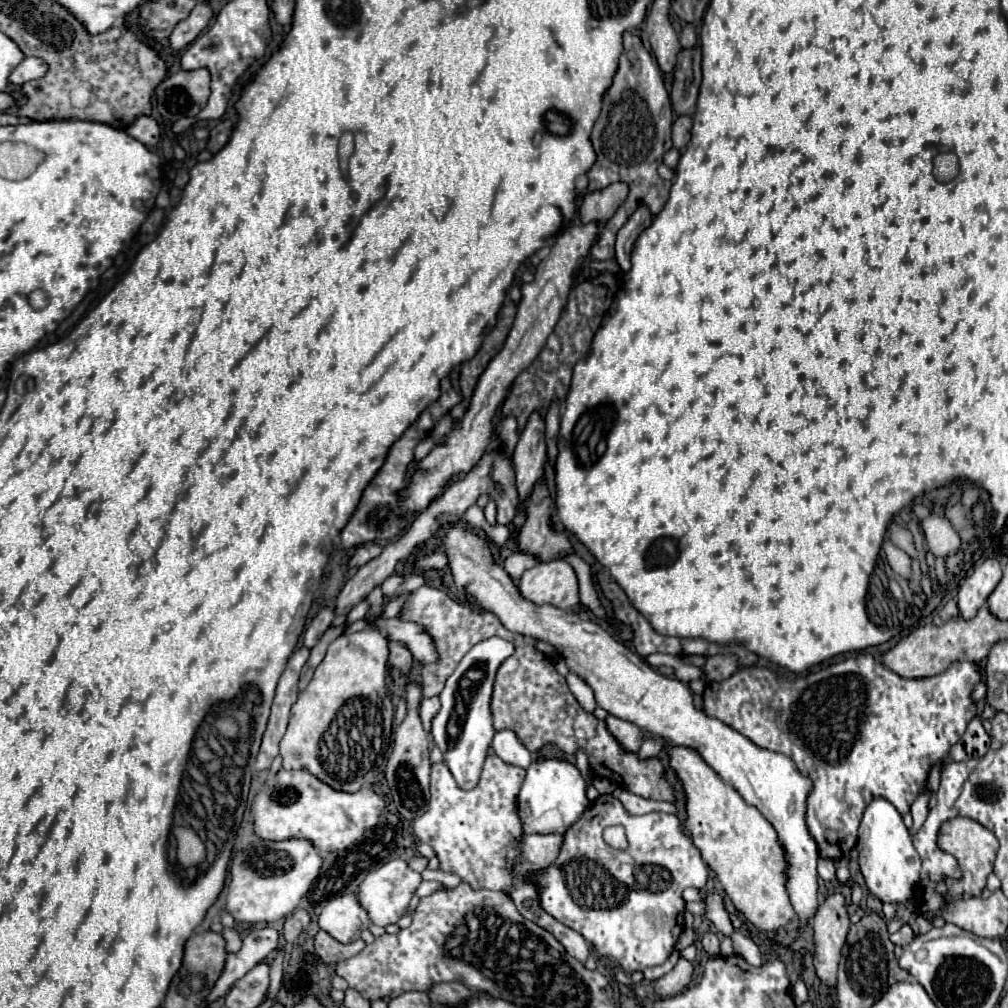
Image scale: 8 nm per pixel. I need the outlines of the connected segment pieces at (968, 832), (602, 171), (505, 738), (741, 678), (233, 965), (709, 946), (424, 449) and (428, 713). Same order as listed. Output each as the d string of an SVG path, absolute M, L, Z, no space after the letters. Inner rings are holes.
M951 818L939 828L937 846L943 852L949 852L951 856L955 856L959 862L959 870L961 870L961 878L947 880L949 896L953 896L953 898L981 896L985 882L987 882L987 876L993 872L993 862L997 858L997 848L999 848L997 838L987 828L973 822L971 818Z
M625 32L623 34L625 52L619 58L619 70L613 78L613 86L607 90L603 98L601 114L591 132L591 142L597 152L597 162L587 172L589 174L589 190L599 190L609 186L611 182L623 180L631 186L629 200L623 204L625 212L631 214L639 202L647 204L653 214L661 212L665 200L669 198L671 182L663 180L657 172L659 164L663 164L663 156L671 142L671 126L673 126L673 110L669 92L663 82L663 74L657 62L651 58L649 50L643 46L641 38Z
M509 728L497 730L491 746L493 746L493 752L501 760L505 760L509 764L527 768L531 764L531 760L533 760L533 754L521 744L521 740L517 740L517 734L513 730L509 730Z
M857 654L845 658L843 662L801 674L799 678L785 678L775 690L771 702L769 696L757 696L757 666L741 668L723 682L707 684L703 692L703 710L707 716L713 716L733 730L739 730L761 748L769 748L769 720L765 720L765 712L769 712L769 706L781 712L779 726L783 728L785 724L787 730L793 732L793 742L797 748L809 752L811 756L811 764L799 764L801 772L813 780L813 792L809 794L807 802L809 832L819 844L819 854L835 860L843 856L843 850L851 850L855 846L861 812L865 812L865 804L869 804L869 800L881 796L889 800L903 816L911 810L917 796L929 792L927 776L935 766L941 766L943 770L953 762L951 746L961 740L967 724L977 716L977 706L971 696L981 680L983 670L973 662L951 664L947 672L931 678L907 680L885 668L881 662L875 662L871 654Z
M253 926L253 928L249 928L241 938L239 952L231 952L227 956L225 970L223 970L221 978L217 980L215 988L211 990L209 998L205 1000L205 1004L211 1004L217 998L221 998L223 994L227 994L227 990L241 976L245 976L255 964L265 960L277 948L277 940L279 940L279 932L273 926Z
M707 932L703 936L703 950L709 954L709 956L717 956L719 954L719 936L713 934L713 932Z
M427 436L425 440L421 440L421 444L415 448L415 464L419 464L433 448L435 448L435 442L431 440L431 436Z
M433 696L433 698L425 698L423 702L421 702L421 710L419 710L419 714L421 714L421 722L423 722L423 728L429 732L429 728L431 728L431 718L435 716L435 712L439 710L439 698L437 696Z

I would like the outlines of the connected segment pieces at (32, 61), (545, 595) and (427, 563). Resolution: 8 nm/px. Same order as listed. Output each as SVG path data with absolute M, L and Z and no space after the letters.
M25 58L9 76L9 80L17 86L29 82L29 80L35 80L35 78L41 78L45 76L47 72L47 64L41 60L41 58Z
M561 558L529 568L519 580L519 592L535 604L555 604L557 608L581 614L577 574Z
M433 552L425 554L415 562L415 572L427 572L427 570L441 570L449 564L447 556L443 552Z

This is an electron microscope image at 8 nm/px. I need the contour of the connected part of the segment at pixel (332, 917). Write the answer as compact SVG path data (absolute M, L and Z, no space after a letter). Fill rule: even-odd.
M347 894L327 902L319 916L319 926L337 942L349 944L359 938L363 928L369 926L369 916L359 906L355 894Z

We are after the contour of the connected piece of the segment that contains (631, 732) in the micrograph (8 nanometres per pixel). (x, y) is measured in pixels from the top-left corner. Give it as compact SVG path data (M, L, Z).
M615 716L605 718L609 732L621 742L621 746L629 752L637 752L641 742L643 742L643 730L637 728L635 724L629 724L627 720L617 720Z

